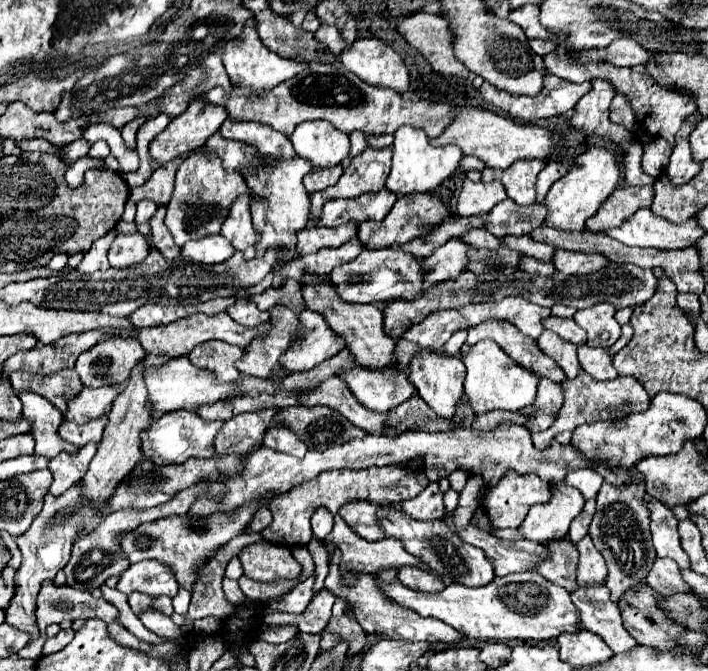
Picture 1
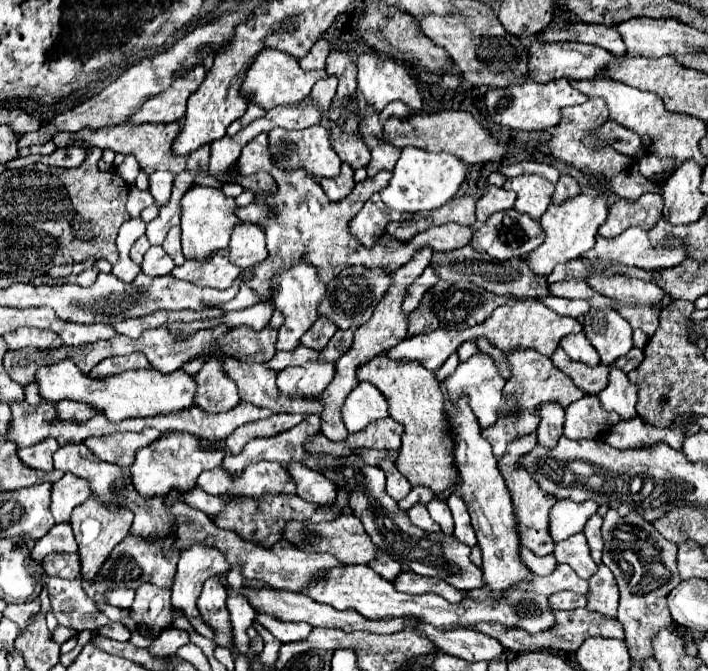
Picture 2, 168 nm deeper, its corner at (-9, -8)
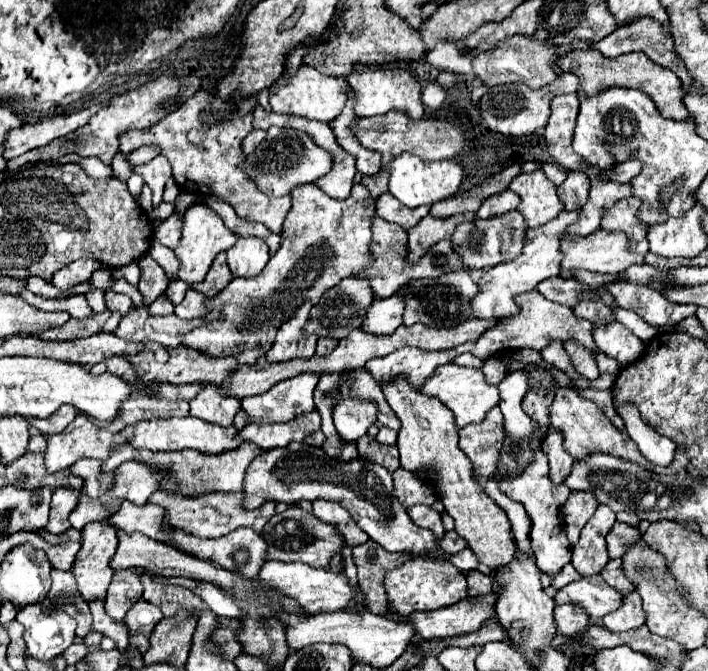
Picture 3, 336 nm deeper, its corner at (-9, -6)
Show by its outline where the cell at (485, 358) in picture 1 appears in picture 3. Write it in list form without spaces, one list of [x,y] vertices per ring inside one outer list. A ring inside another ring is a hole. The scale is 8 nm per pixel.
[[[455,363],[441,365],[437,369],[437,373],[433,373],[433,379],[423,383],[421,393],[429,395],[429,397],[435,397],[445,407],[449,407],[453,411],[453,415],[455,415],[457,427],[465,427],[465,425],[471,425],[471,423],[481,423],[485,419],[485,415],[489,413],[489,409],[495,407],[495,403],[499,403],[497,387],[487,385],[485,377],[483,377],[483,373],[479,369],[459,367]]]

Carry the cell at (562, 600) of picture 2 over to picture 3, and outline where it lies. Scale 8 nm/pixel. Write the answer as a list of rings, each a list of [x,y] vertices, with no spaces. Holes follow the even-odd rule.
[[[557,605],[555,625],[567,639],[575,639],[589,625],[589,615],[577,605]]]

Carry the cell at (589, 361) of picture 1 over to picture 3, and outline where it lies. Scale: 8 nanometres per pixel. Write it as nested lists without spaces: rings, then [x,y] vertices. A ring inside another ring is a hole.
[[[619,405],[617,407],[619,415],[623,417],[625,421],[625,427],[627,427],[627,433],[629,437],[637,443],[641,455],[651,461],[653,465],[659,465],[659,467],[669,467],[673,463],[673,457],[675,457],[675,441],[669,439],[669,437],[663,437],[659,435],[657,431],[653,431],[639,415],[637,407],[635,405]]]

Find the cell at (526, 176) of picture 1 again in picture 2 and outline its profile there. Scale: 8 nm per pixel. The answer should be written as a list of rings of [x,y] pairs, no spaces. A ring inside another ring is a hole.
[[[519,175],[519,177],[507,179],[503,187],[507,191],[517,193],[515,209],[531,215],[533,219],[539,219],[547,211],[551,203],[551,195],[555,191],[553,183],[539,175]]]

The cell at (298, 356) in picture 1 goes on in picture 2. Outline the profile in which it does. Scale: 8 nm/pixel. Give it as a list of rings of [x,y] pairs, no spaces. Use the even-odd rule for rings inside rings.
[[[307,361],[305,365],[289,367],[277,375],[277,387],[283,395],[319,395],[333,381],[335,363]]]

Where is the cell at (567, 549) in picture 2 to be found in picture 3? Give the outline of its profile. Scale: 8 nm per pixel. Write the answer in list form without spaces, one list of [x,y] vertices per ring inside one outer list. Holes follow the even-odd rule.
[[[599,505],[595,515],[581,531],[579,543],[573,547],[573,567],[583,575],[597,575],[607,563],[609,553],[605,545],[605,535],[615,523],[615,513],[607,505]]]

